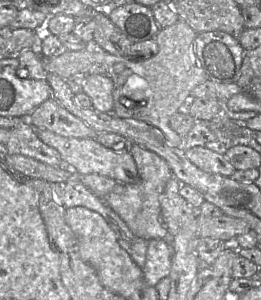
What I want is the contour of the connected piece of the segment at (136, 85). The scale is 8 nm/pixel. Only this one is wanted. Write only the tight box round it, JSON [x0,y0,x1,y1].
[44,20,208,148]

